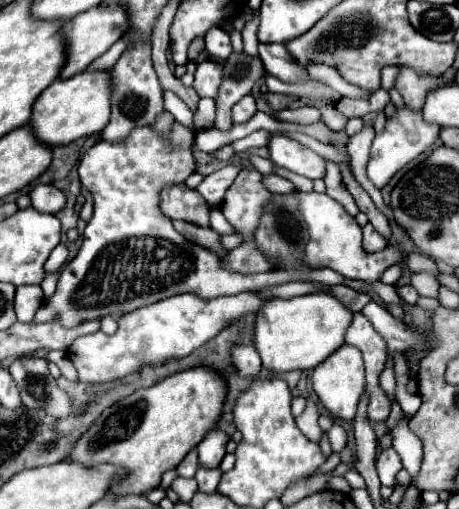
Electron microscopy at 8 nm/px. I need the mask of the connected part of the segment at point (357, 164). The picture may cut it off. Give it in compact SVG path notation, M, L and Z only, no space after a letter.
M365 125L357 135L349 137L347 151L349 151L349 157L351 157L351 169L353 169L353 175L359 179L359 183L369 191L373 203L387 215L387 219L393 219L391 209L383 203L381 191L377 191L377 189L369 183L369 179L365 177L365 163L367 163L367 157L369 157L369 147L371 147L373 135L375 135L373 127L371 127L371 125Z

